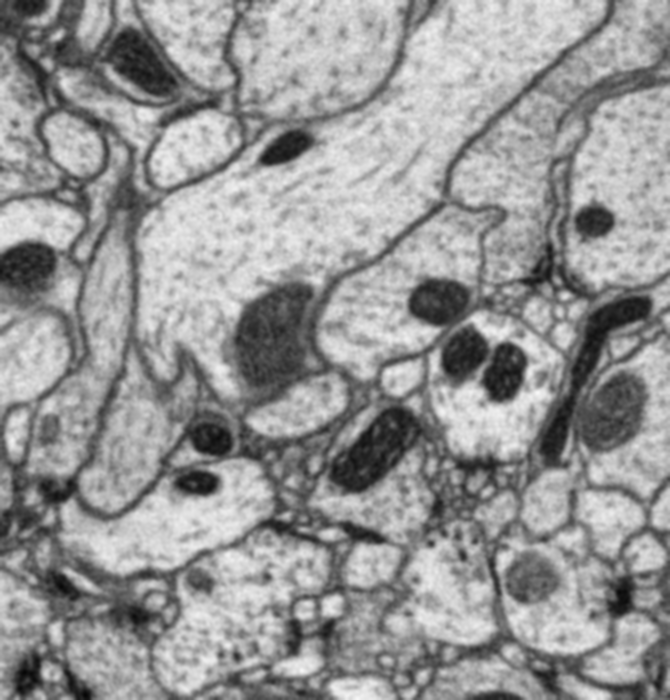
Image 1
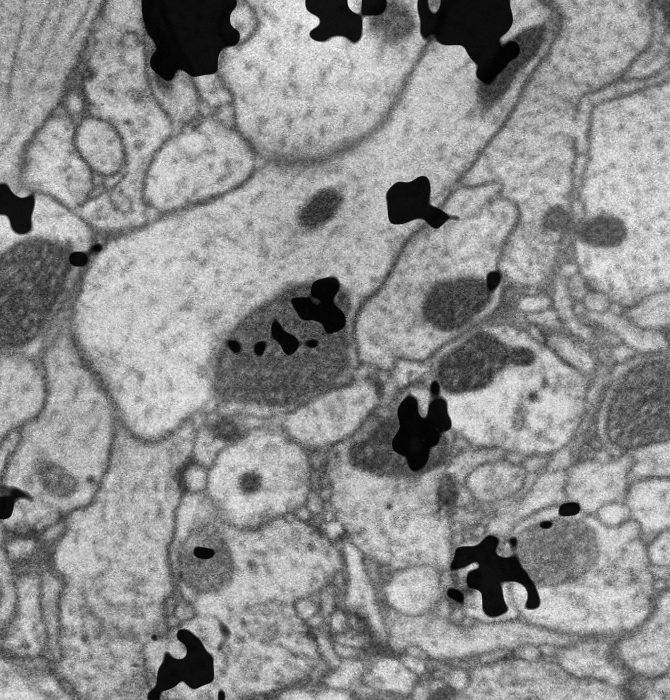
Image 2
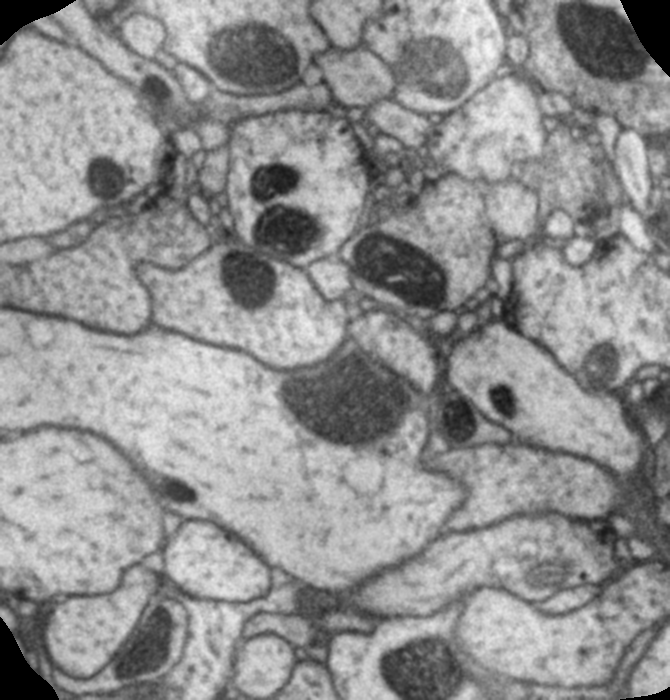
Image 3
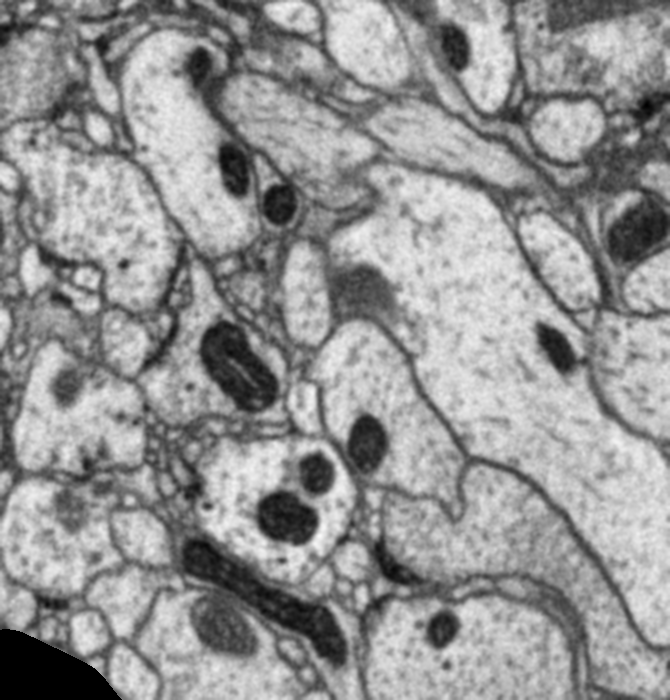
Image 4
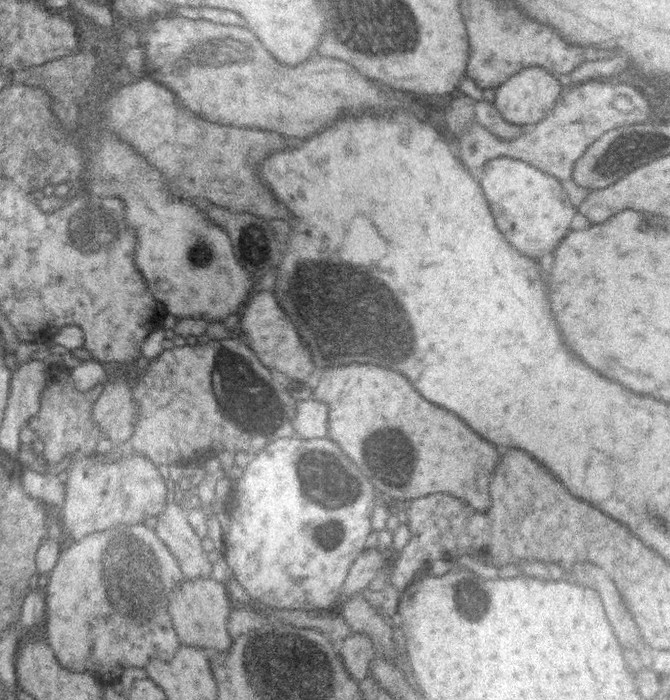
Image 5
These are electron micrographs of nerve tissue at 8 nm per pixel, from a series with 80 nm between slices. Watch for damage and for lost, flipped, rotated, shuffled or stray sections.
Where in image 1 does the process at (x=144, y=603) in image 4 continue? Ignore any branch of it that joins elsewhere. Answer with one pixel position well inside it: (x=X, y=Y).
(x=610, y=518)

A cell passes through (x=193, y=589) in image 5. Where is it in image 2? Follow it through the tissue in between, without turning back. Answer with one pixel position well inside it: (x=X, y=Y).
(x=590, y=485)

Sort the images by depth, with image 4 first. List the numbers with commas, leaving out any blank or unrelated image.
4, 1, 3, 5, 2

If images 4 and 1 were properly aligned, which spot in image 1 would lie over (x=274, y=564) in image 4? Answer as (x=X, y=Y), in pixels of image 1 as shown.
(x=542, y=380)

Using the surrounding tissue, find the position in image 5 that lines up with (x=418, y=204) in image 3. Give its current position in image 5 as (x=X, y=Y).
(x=199, y=441)

